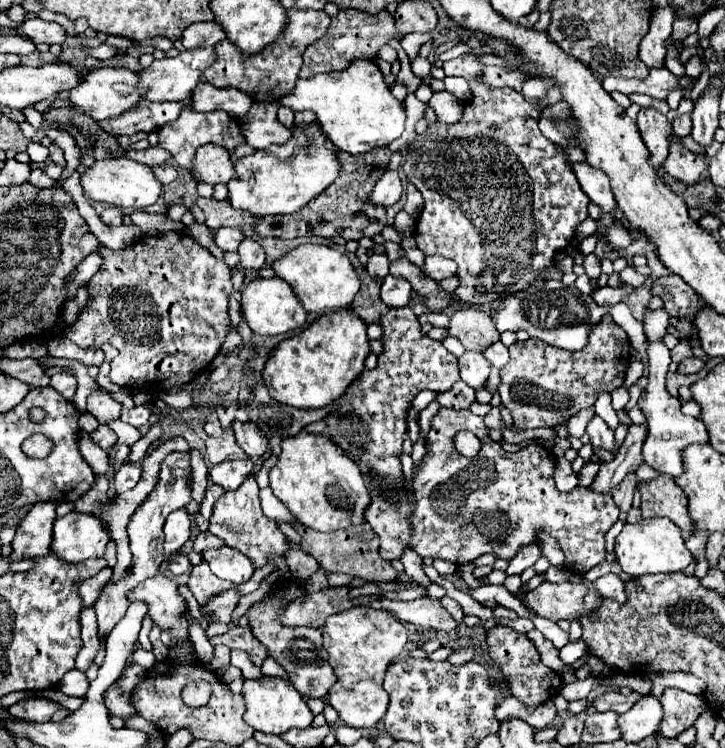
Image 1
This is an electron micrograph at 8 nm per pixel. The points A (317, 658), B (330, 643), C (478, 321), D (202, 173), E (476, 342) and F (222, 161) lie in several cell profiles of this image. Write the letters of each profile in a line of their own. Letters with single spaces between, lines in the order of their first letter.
A
B
C E
D F

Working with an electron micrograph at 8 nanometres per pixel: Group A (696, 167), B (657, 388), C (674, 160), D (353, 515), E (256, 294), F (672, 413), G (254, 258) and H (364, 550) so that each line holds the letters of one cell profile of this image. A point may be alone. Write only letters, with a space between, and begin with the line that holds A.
A C
B F
D
E
G
H

